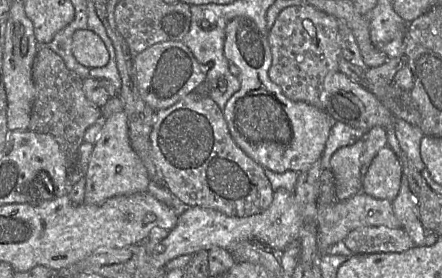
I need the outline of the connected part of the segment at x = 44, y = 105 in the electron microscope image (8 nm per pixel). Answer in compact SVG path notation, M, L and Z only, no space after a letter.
M42 47L33 62L35 99L28 130L51 135L59 144L66 161L67 176L78 160L79 147L89 127L102 117L101 108L90 102L83 91L83 79L69 70L63 59L50 48Z

